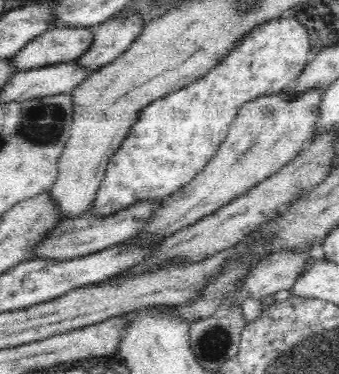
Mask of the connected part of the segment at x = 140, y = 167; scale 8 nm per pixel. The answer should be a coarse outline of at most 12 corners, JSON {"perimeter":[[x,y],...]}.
{"perimeter":[[296,18],[256,25],[210,73],[139,112],[91,211],[190,183],[239,107],[312,55]]}

